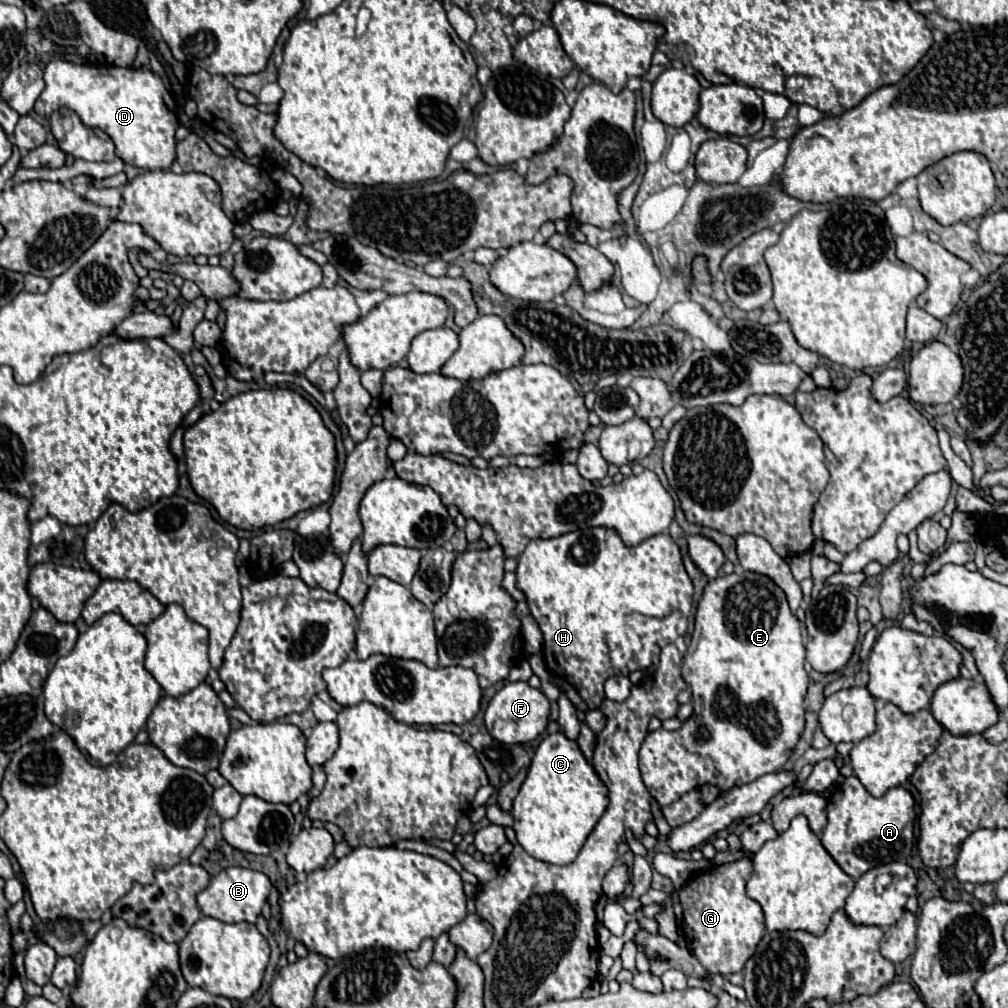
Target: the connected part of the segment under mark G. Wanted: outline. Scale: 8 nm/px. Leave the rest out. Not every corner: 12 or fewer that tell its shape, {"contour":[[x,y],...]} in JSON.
{"contour":[[751,859],[679,891],[683,937],[709,973],[739,973],[765,933]]}

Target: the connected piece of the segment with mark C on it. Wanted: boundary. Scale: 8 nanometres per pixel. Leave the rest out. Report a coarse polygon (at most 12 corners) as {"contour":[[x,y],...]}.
{"contour":[[553,733],[513,801],[531,857],[569,865],[605,813],[607,787]]}

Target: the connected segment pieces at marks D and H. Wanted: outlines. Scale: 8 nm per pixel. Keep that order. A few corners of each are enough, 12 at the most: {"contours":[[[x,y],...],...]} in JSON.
{"contours":[[[53,59],[35,111],[69,107],[141,169],[175,163],[175,98],[149,67]],[[669,535],[533,539],[515,575],[589,709],[687,631]]]}

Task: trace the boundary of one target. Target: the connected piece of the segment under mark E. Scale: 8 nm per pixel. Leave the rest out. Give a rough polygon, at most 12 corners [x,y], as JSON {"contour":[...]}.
{"contour":[[707,583],[683,657],[693,715],[649,733],[661,807],[779,771],[805,729],[785,593]]}

